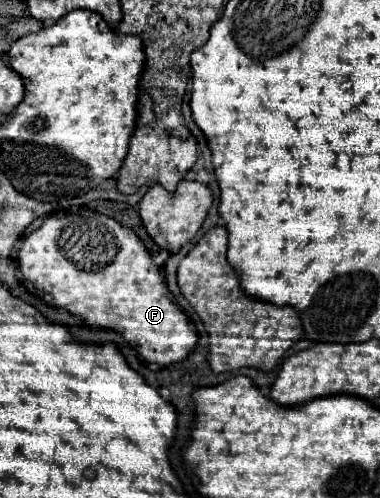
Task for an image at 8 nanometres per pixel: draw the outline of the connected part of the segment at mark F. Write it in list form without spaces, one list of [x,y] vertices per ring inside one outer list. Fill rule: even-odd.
[[[90,209],[48,215],[38,229],[22,237],[16,263],[22,279],[32,283],[34,289],[50,295],[54,307],[66,309],[74,317],[80,317],[80,321],[90,329],[110,329],[120,333],[124,341],[148,363],[167,366],[178,363],[186,359],[186,355],[196,347],[198,333],[188,317],[172,301],[172,295],[164,283],[164,271],[152,263],[146,247],[128,227],[122,227],[118,221],[106,215]]]

